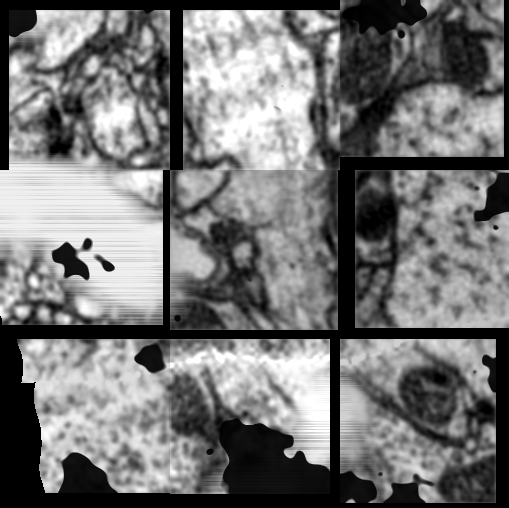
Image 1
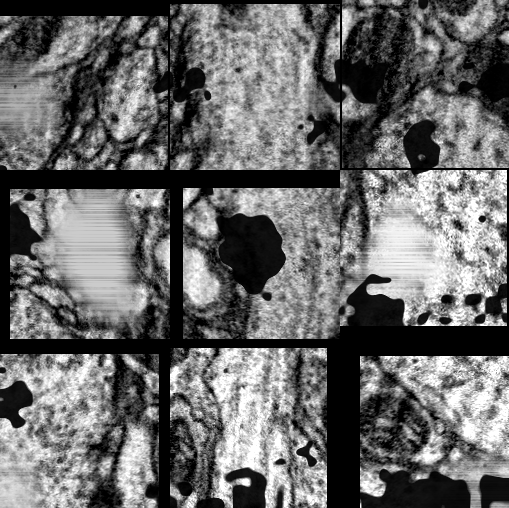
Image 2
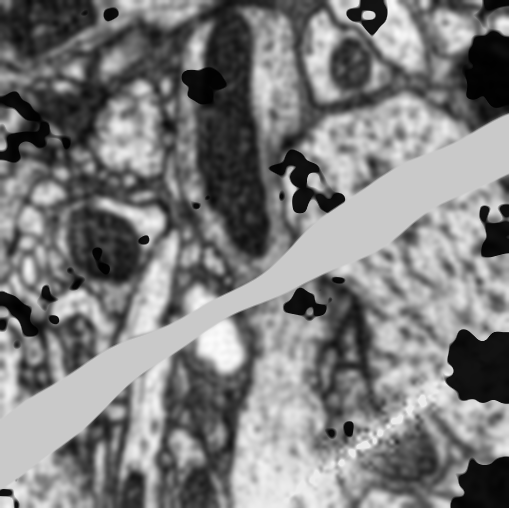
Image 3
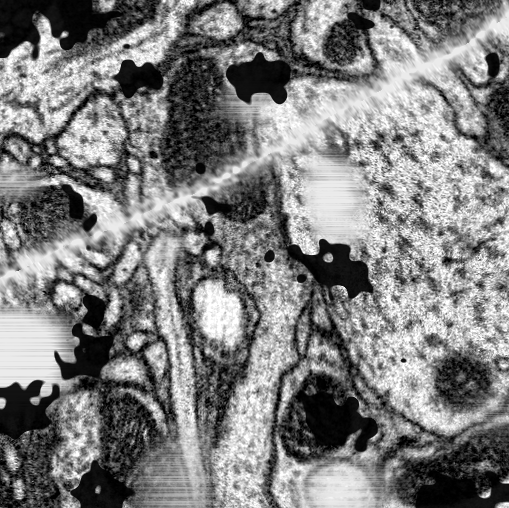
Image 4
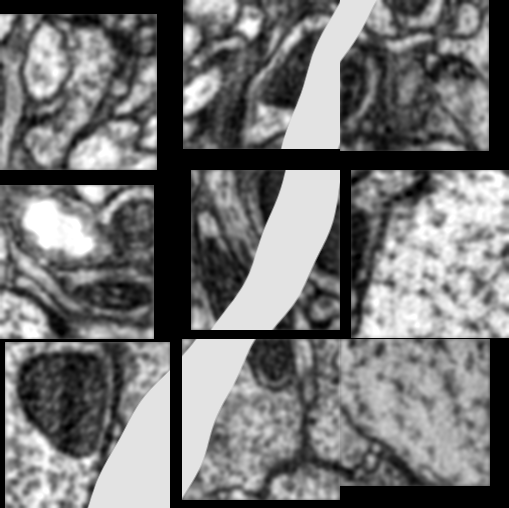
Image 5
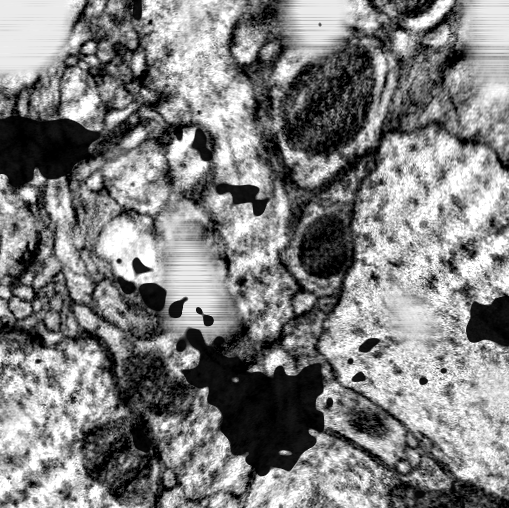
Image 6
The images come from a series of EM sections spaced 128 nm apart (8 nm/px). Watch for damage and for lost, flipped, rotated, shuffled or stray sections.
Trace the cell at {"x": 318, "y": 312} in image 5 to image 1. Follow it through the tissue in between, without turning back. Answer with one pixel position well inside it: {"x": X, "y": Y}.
{"x": 362, "y": 275}

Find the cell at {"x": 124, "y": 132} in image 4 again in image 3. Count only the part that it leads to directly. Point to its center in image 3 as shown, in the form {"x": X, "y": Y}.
{"x": 128, "y": 135}

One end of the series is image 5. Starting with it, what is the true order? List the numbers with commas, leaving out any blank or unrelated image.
5, 6, 1, 2, 3, 4

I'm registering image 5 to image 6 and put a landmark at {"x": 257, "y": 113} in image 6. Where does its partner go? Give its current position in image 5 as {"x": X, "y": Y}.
{"x": 261, "y": 68}

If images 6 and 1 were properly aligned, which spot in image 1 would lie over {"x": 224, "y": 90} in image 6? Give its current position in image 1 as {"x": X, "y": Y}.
{"x": 266, "y": 88}

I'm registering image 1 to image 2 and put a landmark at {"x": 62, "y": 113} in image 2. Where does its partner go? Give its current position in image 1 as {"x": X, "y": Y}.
{"x": 47, "y": 136}

